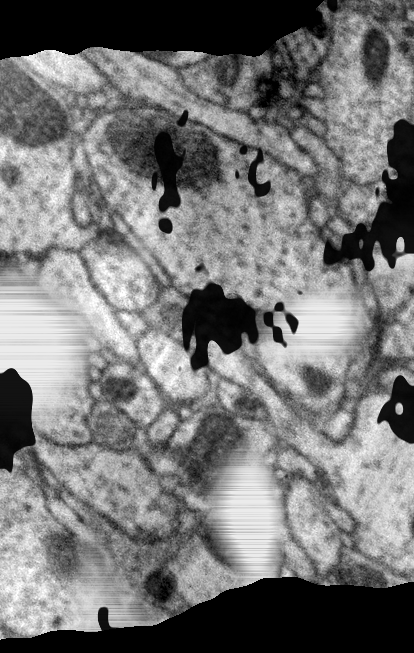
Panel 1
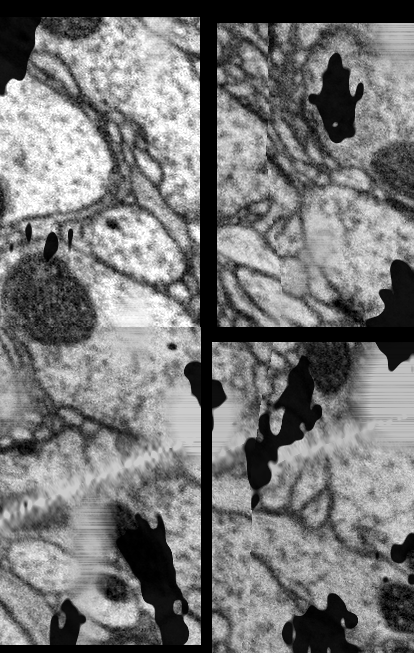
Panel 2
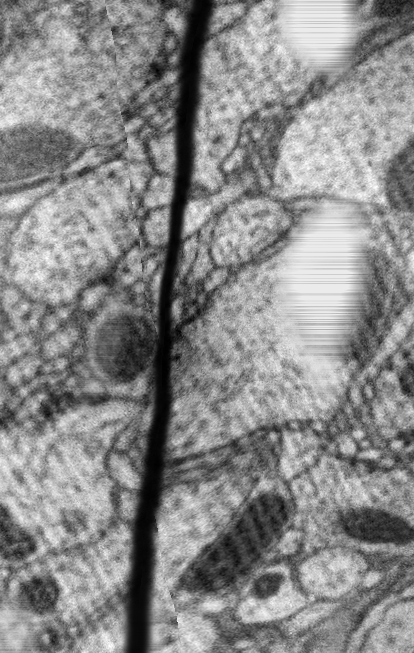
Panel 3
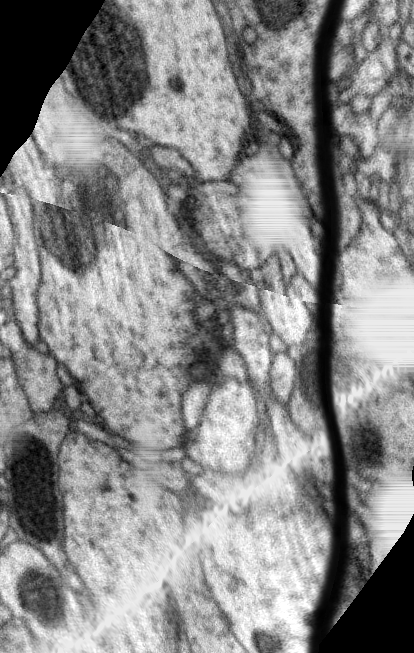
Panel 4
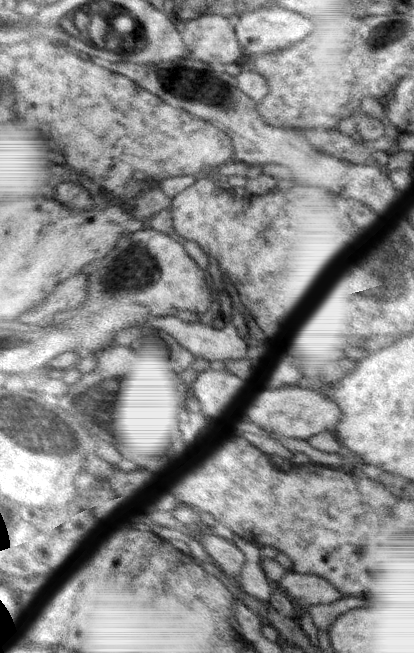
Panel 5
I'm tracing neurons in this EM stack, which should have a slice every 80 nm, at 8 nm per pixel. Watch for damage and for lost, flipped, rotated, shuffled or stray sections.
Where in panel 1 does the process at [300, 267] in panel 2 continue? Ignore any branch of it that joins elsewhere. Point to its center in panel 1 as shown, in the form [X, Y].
[131, 390]

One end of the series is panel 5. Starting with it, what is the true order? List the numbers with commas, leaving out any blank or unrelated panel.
5, 1, 4, 3, 2

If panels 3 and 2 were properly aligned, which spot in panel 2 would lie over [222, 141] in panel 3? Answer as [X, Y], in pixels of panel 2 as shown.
[165, 152]

